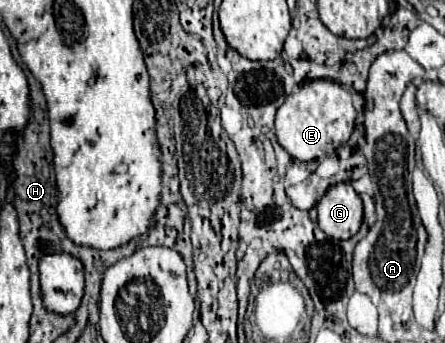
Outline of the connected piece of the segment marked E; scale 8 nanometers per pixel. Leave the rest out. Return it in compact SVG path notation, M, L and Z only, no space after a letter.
M314 79L300 85L276 113L276 137L280 145L298 161L312 161L334 153L350 139L356 121L352 95L332 79Z

